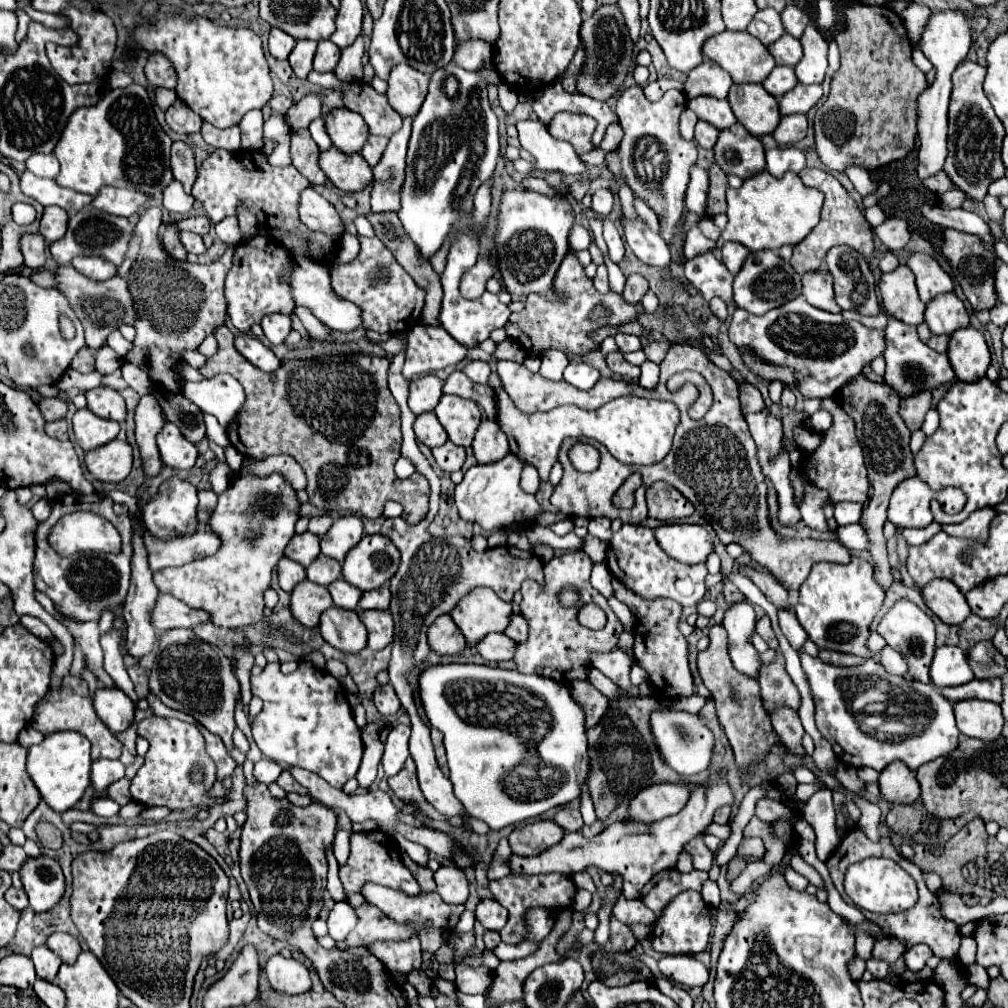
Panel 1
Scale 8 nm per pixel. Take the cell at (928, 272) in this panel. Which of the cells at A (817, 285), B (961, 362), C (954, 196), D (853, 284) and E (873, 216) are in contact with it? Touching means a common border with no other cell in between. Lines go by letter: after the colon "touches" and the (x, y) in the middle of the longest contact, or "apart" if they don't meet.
A: apart
B: apart
C: apart
D: apart
E: apart

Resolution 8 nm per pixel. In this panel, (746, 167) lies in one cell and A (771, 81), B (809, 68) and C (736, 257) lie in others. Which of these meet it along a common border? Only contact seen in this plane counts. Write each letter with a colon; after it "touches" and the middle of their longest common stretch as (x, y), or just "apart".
A: apart
B: apart
C: apart

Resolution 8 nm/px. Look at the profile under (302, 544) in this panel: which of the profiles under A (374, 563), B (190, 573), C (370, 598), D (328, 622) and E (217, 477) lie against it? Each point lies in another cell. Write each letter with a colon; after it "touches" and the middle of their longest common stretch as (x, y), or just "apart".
A: apart
B: touches (287, 543)
C: apart
D: apart
E: apart

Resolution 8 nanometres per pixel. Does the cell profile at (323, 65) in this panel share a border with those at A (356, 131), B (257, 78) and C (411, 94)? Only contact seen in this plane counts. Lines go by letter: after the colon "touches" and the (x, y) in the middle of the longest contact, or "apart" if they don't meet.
A: apart
B: apart
C: apart

